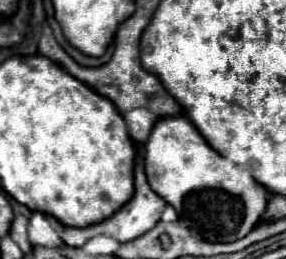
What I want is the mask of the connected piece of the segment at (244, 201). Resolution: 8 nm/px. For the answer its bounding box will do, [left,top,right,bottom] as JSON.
[145,116,267,242]

